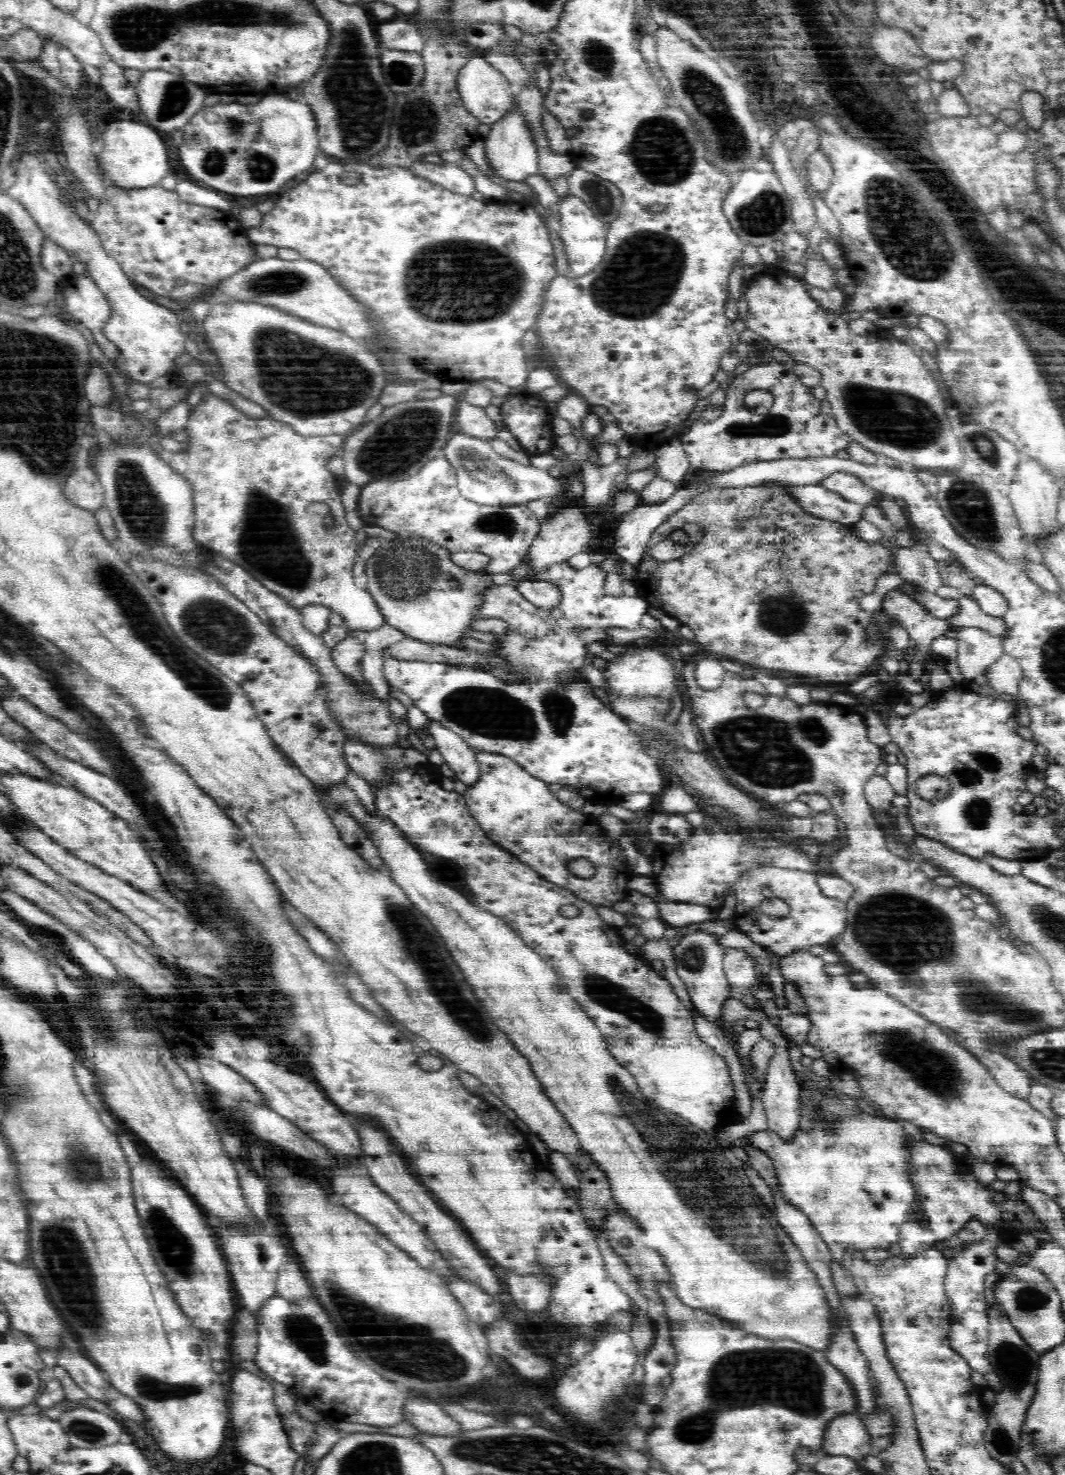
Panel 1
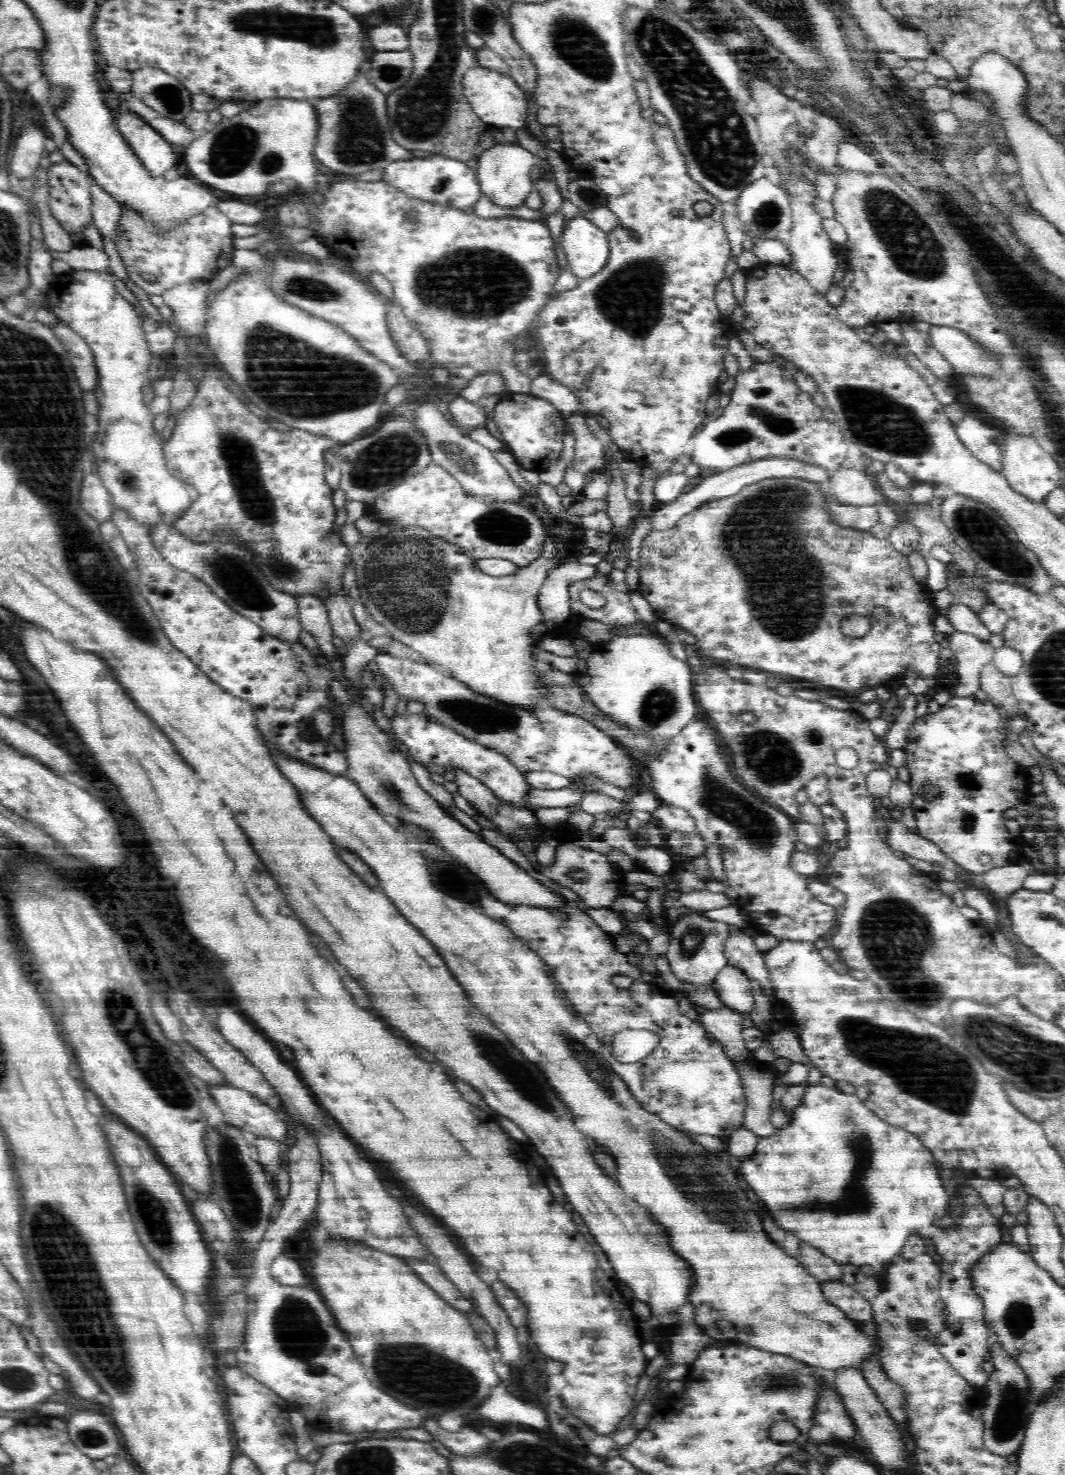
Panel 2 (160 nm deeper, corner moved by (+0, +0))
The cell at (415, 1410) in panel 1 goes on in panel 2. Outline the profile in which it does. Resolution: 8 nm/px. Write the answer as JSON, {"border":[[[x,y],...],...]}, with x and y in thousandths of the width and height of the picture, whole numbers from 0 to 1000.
{"border":[[[398,960],[396,967],[425,985],[448,986],[460,978],[456,974],[443,968],[431,968],[429,971],[421,971],[411,966],[409,960]]]}

